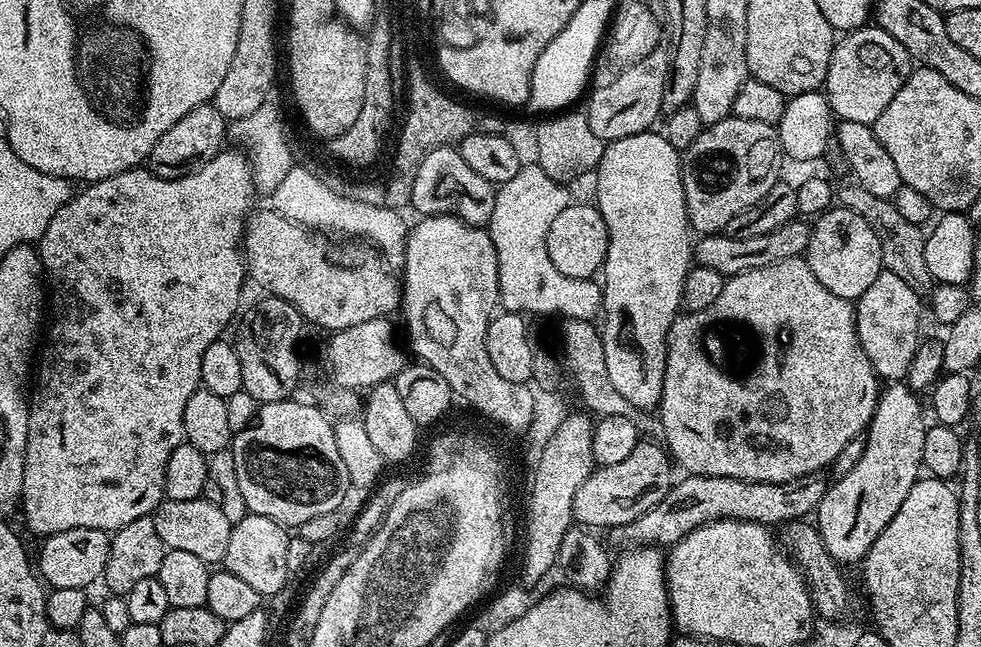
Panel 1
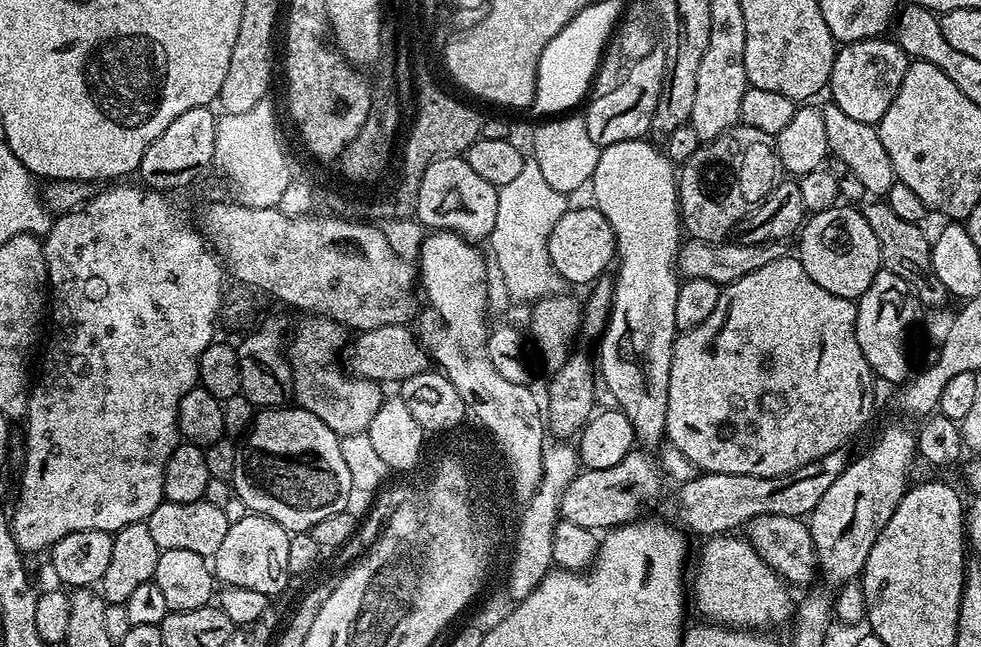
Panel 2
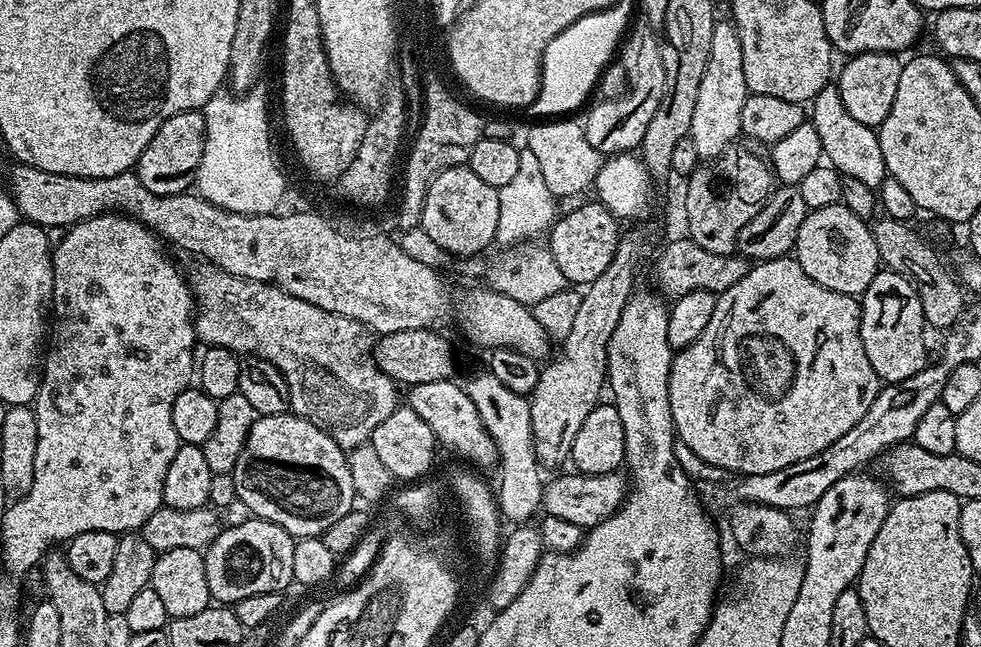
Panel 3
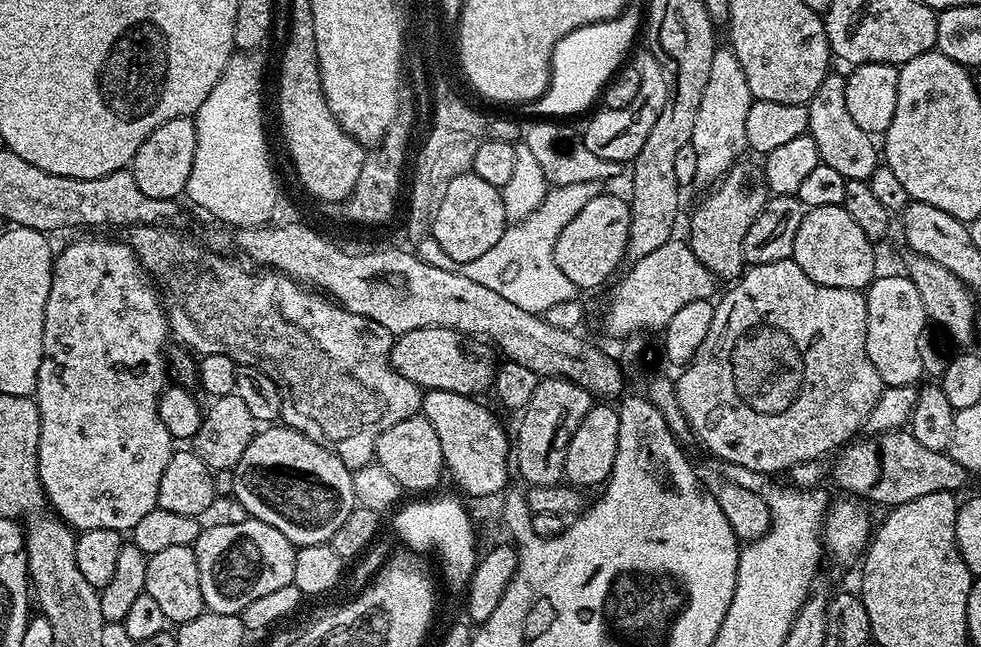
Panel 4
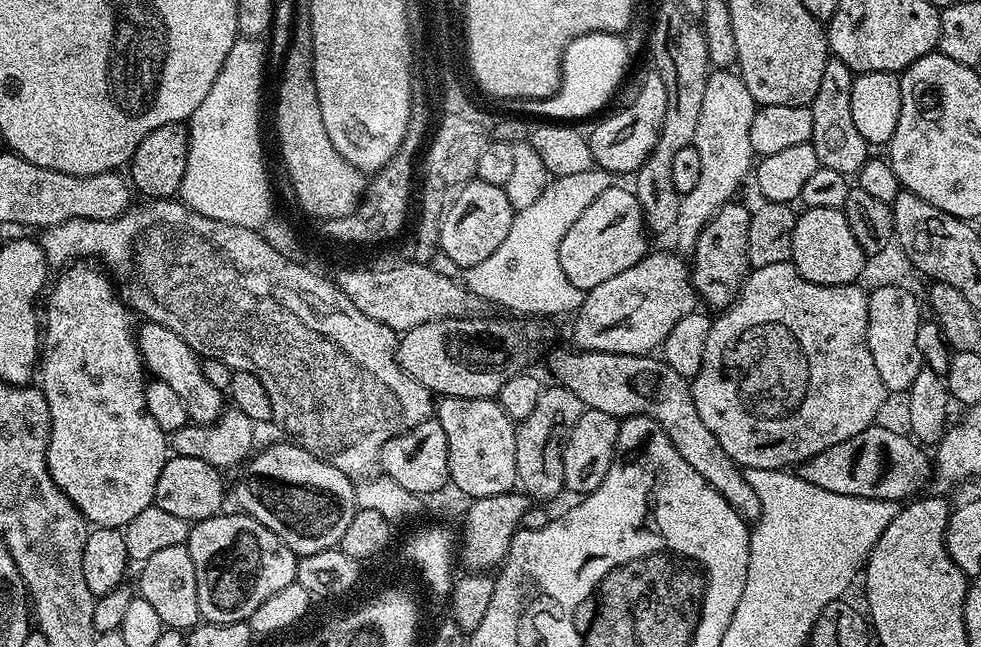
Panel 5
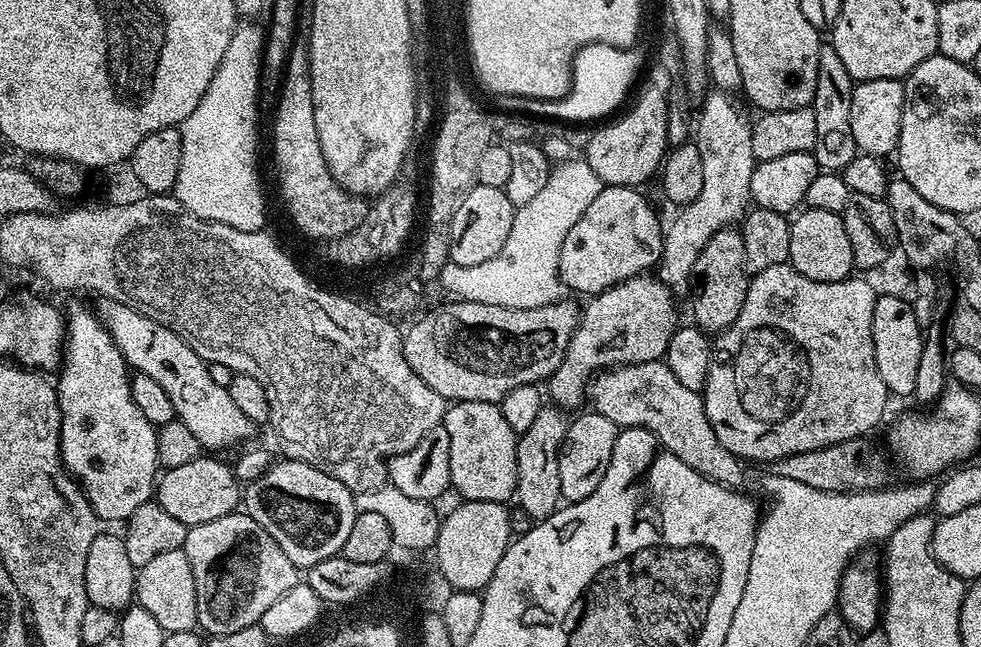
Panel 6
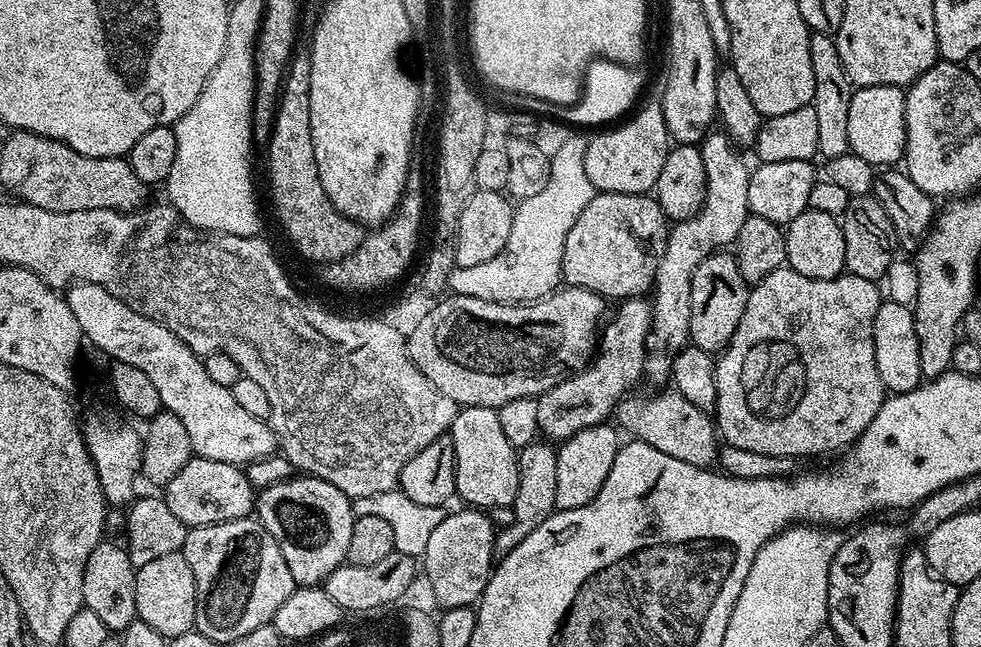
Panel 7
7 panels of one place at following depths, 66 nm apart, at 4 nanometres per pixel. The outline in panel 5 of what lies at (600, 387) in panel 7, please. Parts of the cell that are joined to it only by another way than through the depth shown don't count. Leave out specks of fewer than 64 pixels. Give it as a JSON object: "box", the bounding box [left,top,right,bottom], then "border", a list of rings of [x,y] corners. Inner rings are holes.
{"box":[571,251,698,356],"border":[[[649,251],[630,270],[587,289],[582,306],[574,314],[571,343],[597,352],[619,352],[622,346],[630,346],[635,356],[655,353],[678,318],[698,308],[689,265],[683,255],[672,252]]]}

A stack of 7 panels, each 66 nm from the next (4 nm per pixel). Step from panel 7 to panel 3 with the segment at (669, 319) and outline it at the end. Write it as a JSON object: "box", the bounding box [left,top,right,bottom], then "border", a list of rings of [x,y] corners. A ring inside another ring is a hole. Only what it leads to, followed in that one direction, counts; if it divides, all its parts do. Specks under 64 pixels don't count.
{"box":[688,19,750,158],"border":[[[717,19],[714,35],[710,37],[710,58],[706,58],[706,74],[698,86],[698,99],[694,105],[694,119],[688,131],[701,158],[722,154],[741,139],[742,106],[750,95],[746,86],[746,73],[742,70],[742,42],[731,19]]]}

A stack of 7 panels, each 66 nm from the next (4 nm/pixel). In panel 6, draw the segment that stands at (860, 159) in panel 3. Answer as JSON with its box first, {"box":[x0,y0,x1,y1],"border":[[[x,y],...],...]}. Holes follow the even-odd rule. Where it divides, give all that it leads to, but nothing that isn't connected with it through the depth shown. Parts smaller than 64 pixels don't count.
{"box":[810,43,858,172],"border":[[[821,43],[818,54],[818,82],[814,86],[814,98],[810,105],[814,110],[814,123],[818,129],[818,138],[812,152],[821,170],[840,172],[858,155],[854,134],[850,134],[850,98],[853,87],[850,70],[846,70],[842,58],[838,58],[838,50],[834,50],[831,43]]]}

